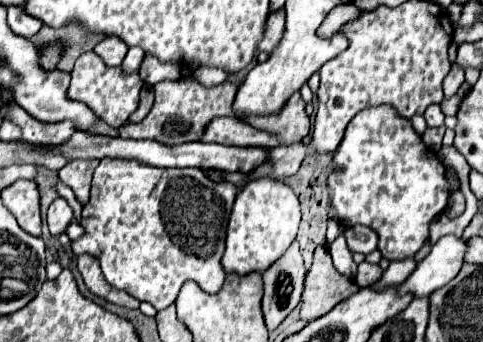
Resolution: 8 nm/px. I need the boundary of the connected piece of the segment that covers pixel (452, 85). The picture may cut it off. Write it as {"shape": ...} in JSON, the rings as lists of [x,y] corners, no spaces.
{"shape":[[[452,66],[443,81],[444,99],[448,99],[455,95],[464,81],[464,70]]]}

